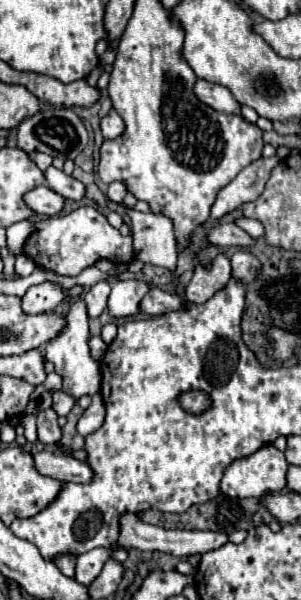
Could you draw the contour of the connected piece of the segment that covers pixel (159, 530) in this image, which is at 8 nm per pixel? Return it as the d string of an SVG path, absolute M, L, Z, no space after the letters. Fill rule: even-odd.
M123 515L121 517L121 537L119 543L125 549L139 549L139 551L165 551L171 553L175 557L191 557L191 555L203 555L207 551L219 549L221 545L227 543L227 535L225 533L215 533L215 531L167 531L163 527L155 527L155 525L147 525L143 523L139 517L135 515Z

